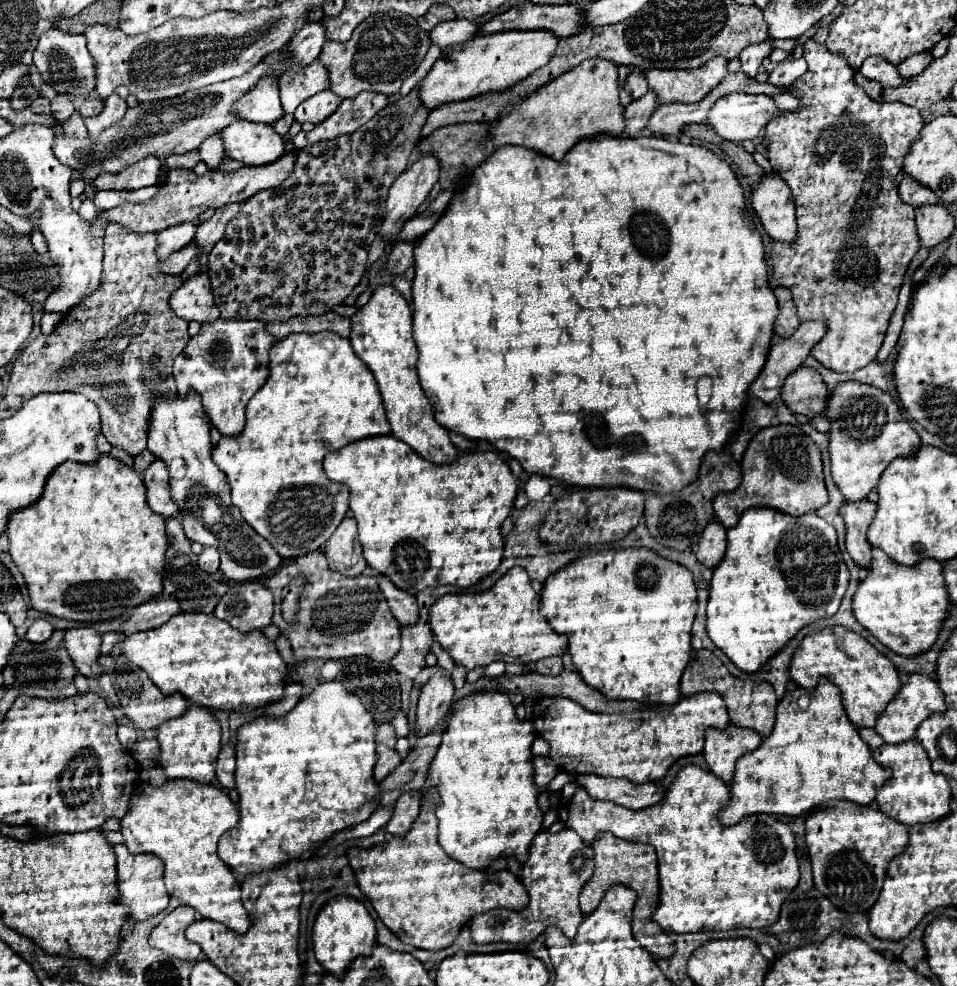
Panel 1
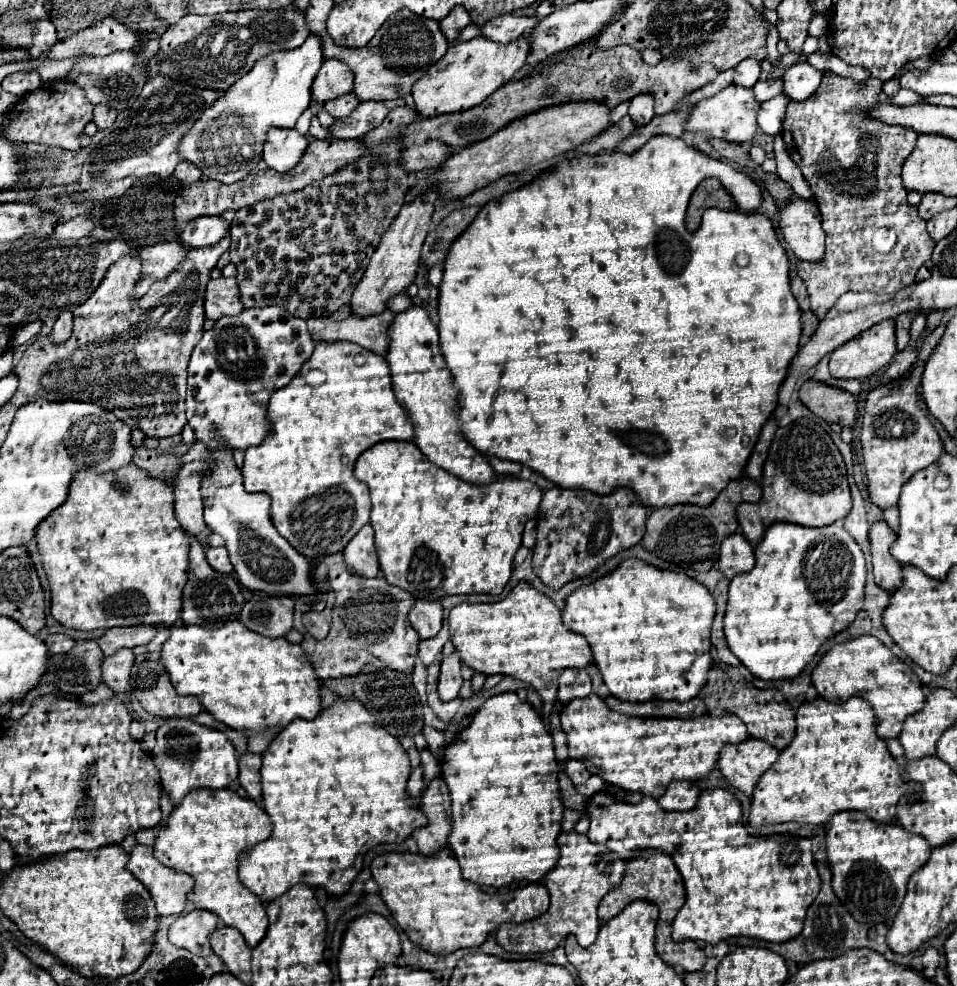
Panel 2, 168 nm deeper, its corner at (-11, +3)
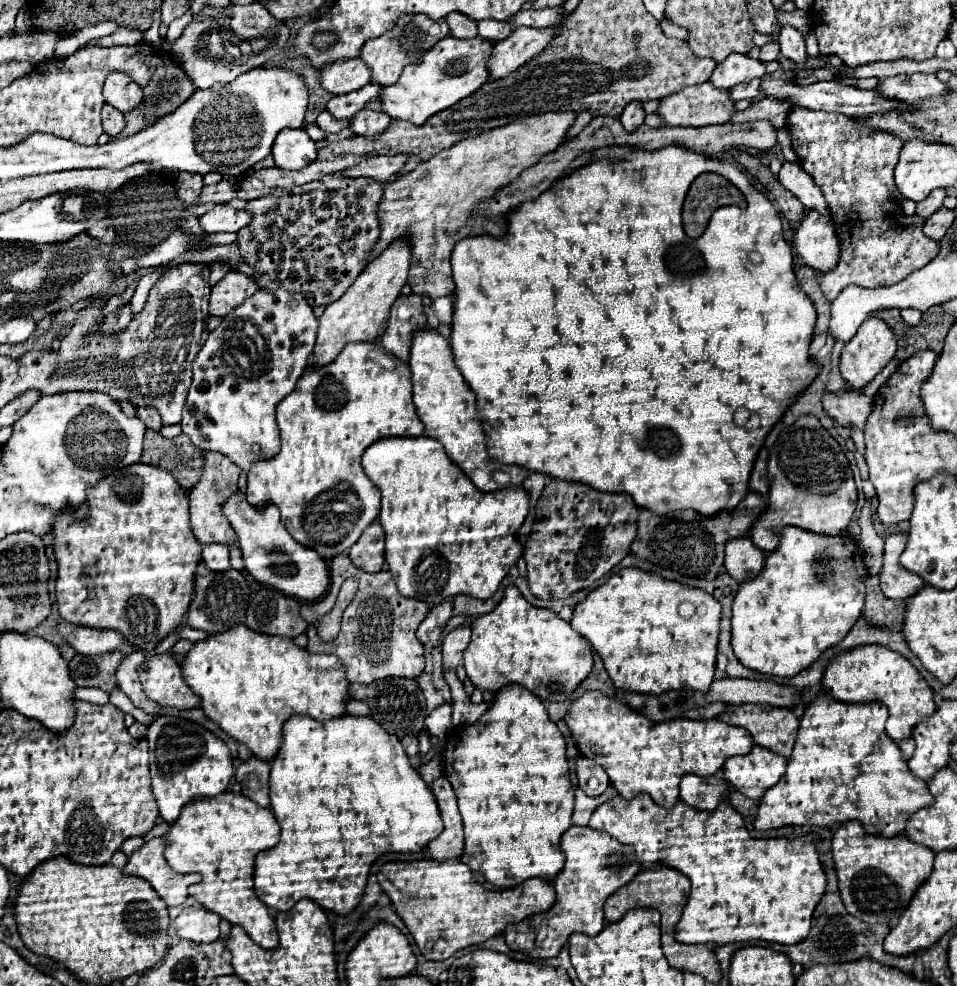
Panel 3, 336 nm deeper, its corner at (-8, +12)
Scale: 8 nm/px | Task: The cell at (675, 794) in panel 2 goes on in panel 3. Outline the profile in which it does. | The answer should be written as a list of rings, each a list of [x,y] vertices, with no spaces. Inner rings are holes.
[[[720,773],[710,777],[684,775],[680,781],[680,801],[690,807],[712,811],[720,801],[726,799],[728,787]]]

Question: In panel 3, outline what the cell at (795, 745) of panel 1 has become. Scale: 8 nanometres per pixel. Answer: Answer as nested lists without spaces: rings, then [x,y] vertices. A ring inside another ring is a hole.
[[[820,693],[806,709],[800,719],[798,737],[788,757],[784,777],[764,793],[758,803],[754,827],[758,831],[778,829],[782,825],[818,825],[834,829],[844,821],[858,819],[866,833],[894,837],[904,833],[904,821],[920,809],[932,803],[928,785],[908,769],[908,761],[902,757],[898,745],[886,735],[884,725],[888,721],[888,709],[880,701],[870,703],[840,703],[826,693]]]

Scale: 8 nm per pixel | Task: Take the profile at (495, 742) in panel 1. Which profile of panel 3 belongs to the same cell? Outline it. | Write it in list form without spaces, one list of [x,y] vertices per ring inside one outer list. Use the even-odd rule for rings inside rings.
[[[506,685],[502,687],[488,711],[474,723],[474,725],[468,725],[462,729],[462,733],[456,733],[454,737],[450,737],[450,741],[446,743],[446,751],[444,751],[444,761],[446,761],[446,779],[450,781],[450,785],[454,787],[454,793],[458,797],[458,807],[460,807],[460,815],[462,815],[462,821],[464,821],[464,853],[460,855],[460,861],[464,861],[472,871],[478,871],[486,877],[486,881],[490,881],[492,885],[496,887],[516,887],[520,885],[522,881],[530,879],[530,877],[548,877],[548,881],[554,879],[554,875],[564,867],[564,853],[560,849],[560,835],[572,825],[570,823],[570,815],[572,815],[572,809],[574,809],[574,789],[570,785],[570,769],[568,769],[568,757],[566,757],[566,741],[562,737],[562,733],[558,731],[556,723],[550,721],[542,701],[532,693],[528,691],[526,687],[522,685]]]

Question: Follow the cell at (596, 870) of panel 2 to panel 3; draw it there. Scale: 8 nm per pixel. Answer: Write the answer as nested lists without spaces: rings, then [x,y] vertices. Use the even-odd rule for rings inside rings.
[[[570,827],[562,833],[560,847],[566,863],[564,869],[554,877],[556,903],[548,913],[534,915],[518,925],[508,925],[504,931],[506,945],[514,949],[516,935],[522,933],[524,927],[532,927],[532,931],[536,933],[536,959],[558,955],[558,951],[566,945],[570,933],[584,933],[590,937],[600,933],[606,923],[602,911],[606,897],[612,895],[618,887],[632,881],[632,877],[642,869],[630,845],[622,845],[606,833],[596,833],[590,827]]]

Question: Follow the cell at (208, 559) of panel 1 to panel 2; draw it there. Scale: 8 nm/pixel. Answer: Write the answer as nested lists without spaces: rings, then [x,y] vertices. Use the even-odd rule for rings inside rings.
[[[209,548],[207,550],[207,562],[211,564],[213,570],[217,570],[221,574],[229,574],[233,570],[227,548]]]

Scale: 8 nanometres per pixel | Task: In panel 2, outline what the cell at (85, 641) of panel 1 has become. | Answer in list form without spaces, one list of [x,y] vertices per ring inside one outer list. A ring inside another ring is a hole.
[[[117,650],[113,656],[107,656],[103,660],[103,682],[115,690],[115,692],[131,692],[131,684],[129,684],[129,676],[131,676],[131,666],[135,662],[135,654],[133,650]]]

